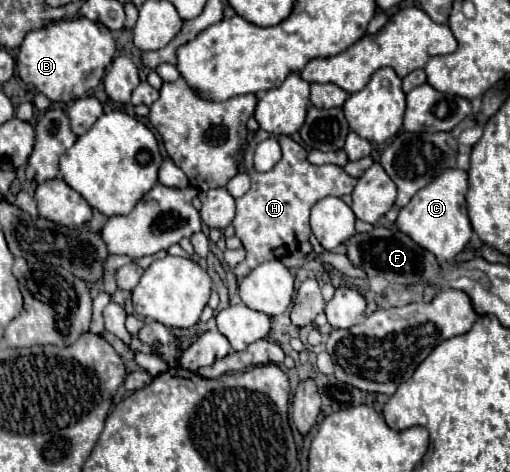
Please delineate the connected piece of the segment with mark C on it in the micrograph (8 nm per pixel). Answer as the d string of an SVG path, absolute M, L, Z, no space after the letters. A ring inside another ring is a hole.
M445 170L439 174L431 184L427 184L423 190L419 190L411 202L401 208L397 216L397 228L407 234L415 244L435 254L437 262L449 262L453 260L469 242L473 228L467 216L467 204L465 194L469 186L469 174L465 170Z

